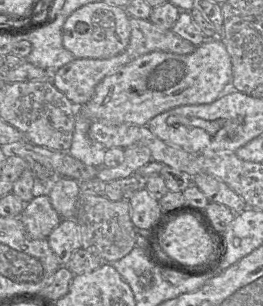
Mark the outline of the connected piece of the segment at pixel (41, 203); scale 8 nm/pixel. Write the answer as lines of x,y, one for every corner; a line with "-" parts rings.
48,195
34,197
25,204
21,213
26,235
30,239
47,239
50,233
62,221
54,210

